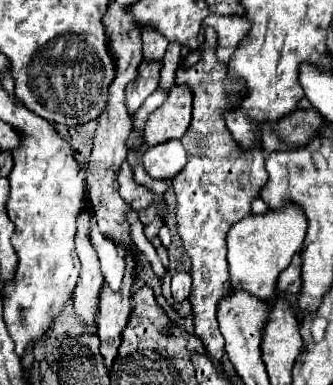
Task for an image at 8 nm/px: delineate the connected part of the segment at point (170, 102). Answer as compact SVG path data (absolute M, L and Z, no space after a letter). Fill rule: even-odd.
M174 85L168 99L150 113L144 127L144 141L148 147L180 139L192 121L192 93L184 85Z

